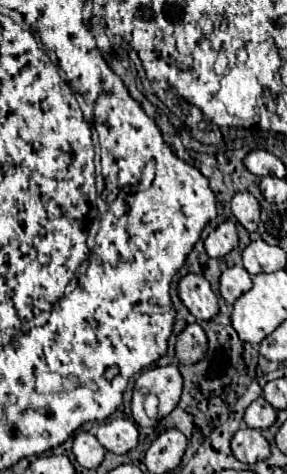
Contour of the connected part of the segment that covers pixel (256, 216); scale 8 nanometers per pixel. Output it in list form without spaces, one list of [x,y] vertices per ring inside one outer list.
[[[236,192],[232,198],[234,218],[248,230],[254,232],[260,224],[260,204],[250,192]]]

